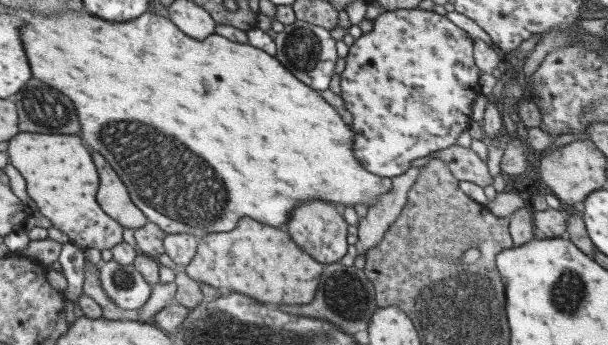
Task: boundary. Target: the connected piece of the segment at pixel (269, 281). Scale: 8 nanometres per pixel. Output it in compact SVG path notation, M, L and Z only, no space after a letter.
M243 217L237 227L229 233L207 233L200 236L196 245L196 253L189 264L185 265L185 275L199 284L205 284L211 289L223 287L227 291L237 291L247 297L253 297L261 303L287 303L287 305L297 305L297 303L309 303L315 295L319 275L323 275L323 266L317 261L313 261L307 253L303 253L285 231L277 231L273 227L261 225L253 219Z

